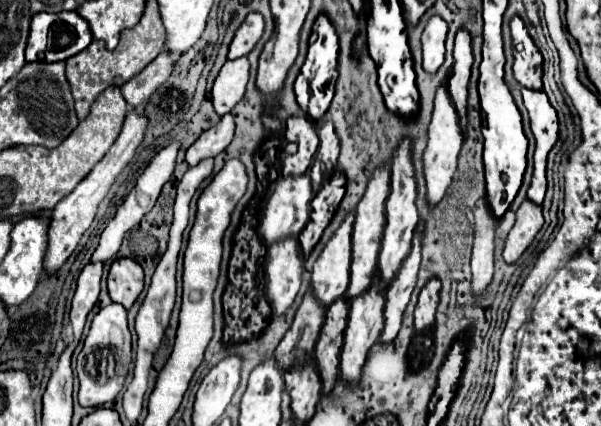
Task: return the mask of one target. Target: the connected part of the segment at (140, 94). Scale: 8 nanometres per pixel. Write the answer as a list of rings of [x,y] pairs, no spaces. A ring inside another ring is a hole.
[[[162,50],[158,54],[158,58],[154,58],[154,62],[148,64],[146,70],[142,70],[136,78],[122,84],[120,88],[122,88],[122,94],[124,94],[126,102],[132,108],[142,106],[142,102],[148,100],[152,96],[152,92],[168,80],[168,76],[174,70],[176,58],[178,58],[178,54],[170,54],[168,50]]]

